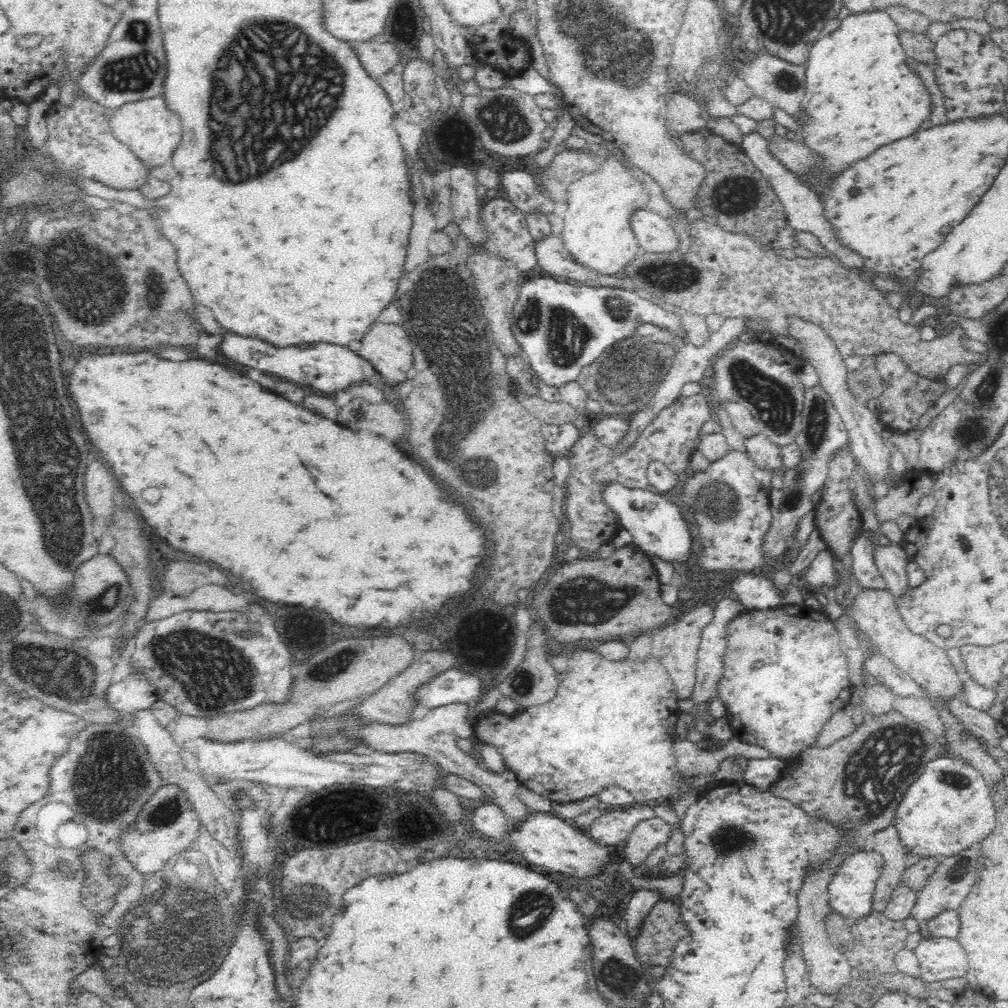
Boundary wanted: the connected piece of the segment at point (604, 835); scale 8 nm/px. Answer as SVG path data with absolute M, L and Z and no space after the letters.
M636 808L622 811L604 809L600 817L583 823L584 830L602 845L621 847L636 824L642 821Z

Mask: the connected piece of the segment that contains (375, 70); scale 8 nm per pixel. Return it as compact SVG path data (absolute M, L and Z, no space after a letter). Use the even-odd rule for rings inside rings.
M377 39L360 42L354 52L364 70L373 78L394 70L400 63L398 52L390 44L379 42Z

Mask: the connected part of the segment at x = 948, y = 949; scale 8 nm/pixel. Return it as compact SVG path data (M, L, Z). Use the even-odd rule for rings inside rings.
M937 937L920 938L913 949L920 962L920 985L934 981L962 984L968 972L965 950L957 939Z

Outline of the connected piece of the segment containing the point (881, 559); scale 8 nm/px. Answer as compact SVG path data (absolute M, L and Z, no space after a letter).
M890 542L888 546L875 549L876 565L887 585L887 590L896 598L906 595L909 586L906 568L912 560L904 551L901 542Z

